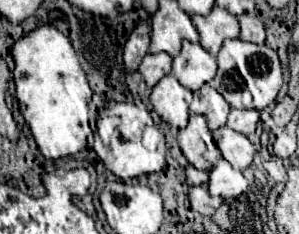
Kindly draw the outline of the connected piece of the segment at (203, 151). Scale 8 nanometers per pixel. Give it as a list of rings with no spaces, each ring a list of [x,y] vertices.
[[[202,115],[189,117],[186,129],[178,133],[178,145],[182,149],[182,155],[196,169],[212,171],[216,161],[220,159],[220,149],[214,145],[212,133]]]

